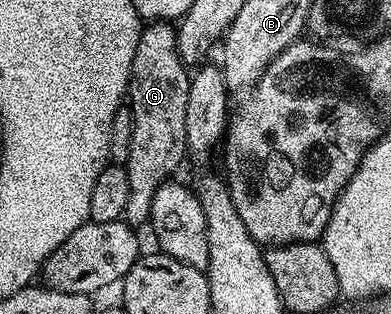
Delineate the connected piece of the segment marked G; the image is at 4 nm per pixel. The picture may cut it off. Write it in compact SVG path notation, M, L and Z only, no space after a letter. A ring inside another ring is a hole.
M155 21L147 24L140 35L140 43L136 47L136 55L132 59L130 72L130 87L128 90L128 106L134 116L132 127L131 150L125 164L128 175L128 204L124 207L122 216L127 225L145 226L150 220L152 199L156 191L175 176L174 173L187 160L186 136L184 135L184 115L188 104L188 87L190 73L188 67L180 59L178 50L178 31L173 24Z

